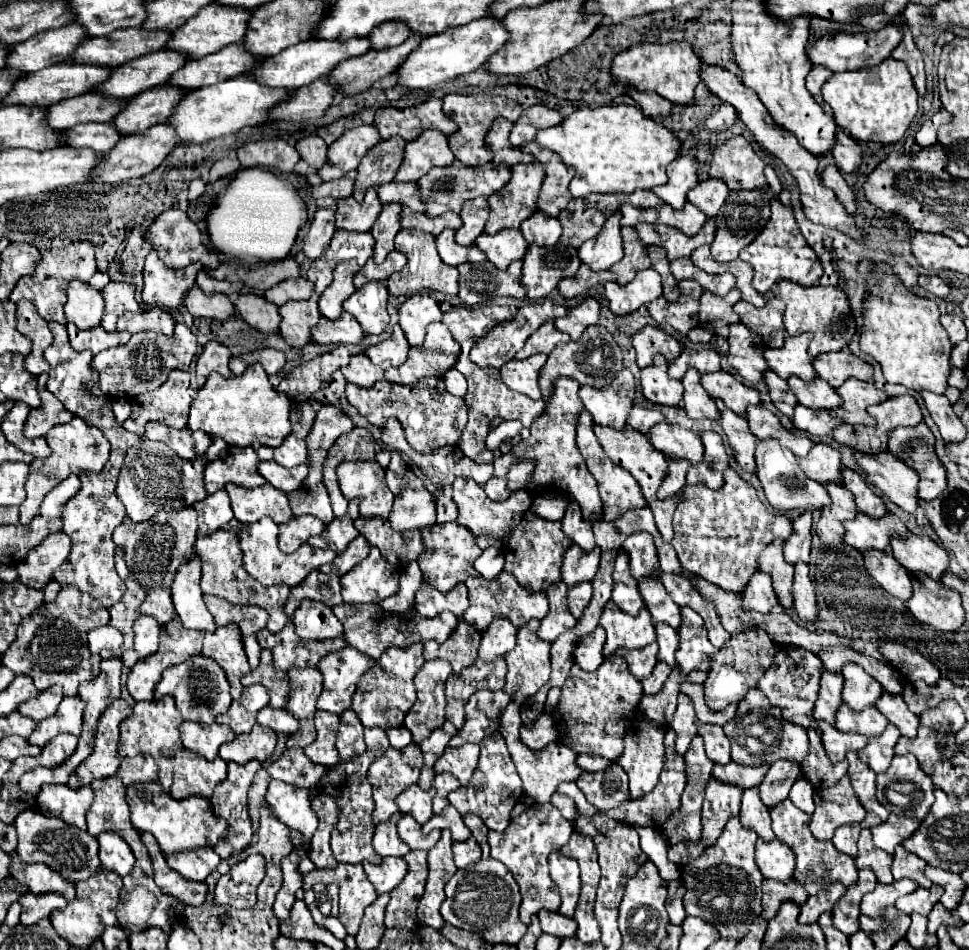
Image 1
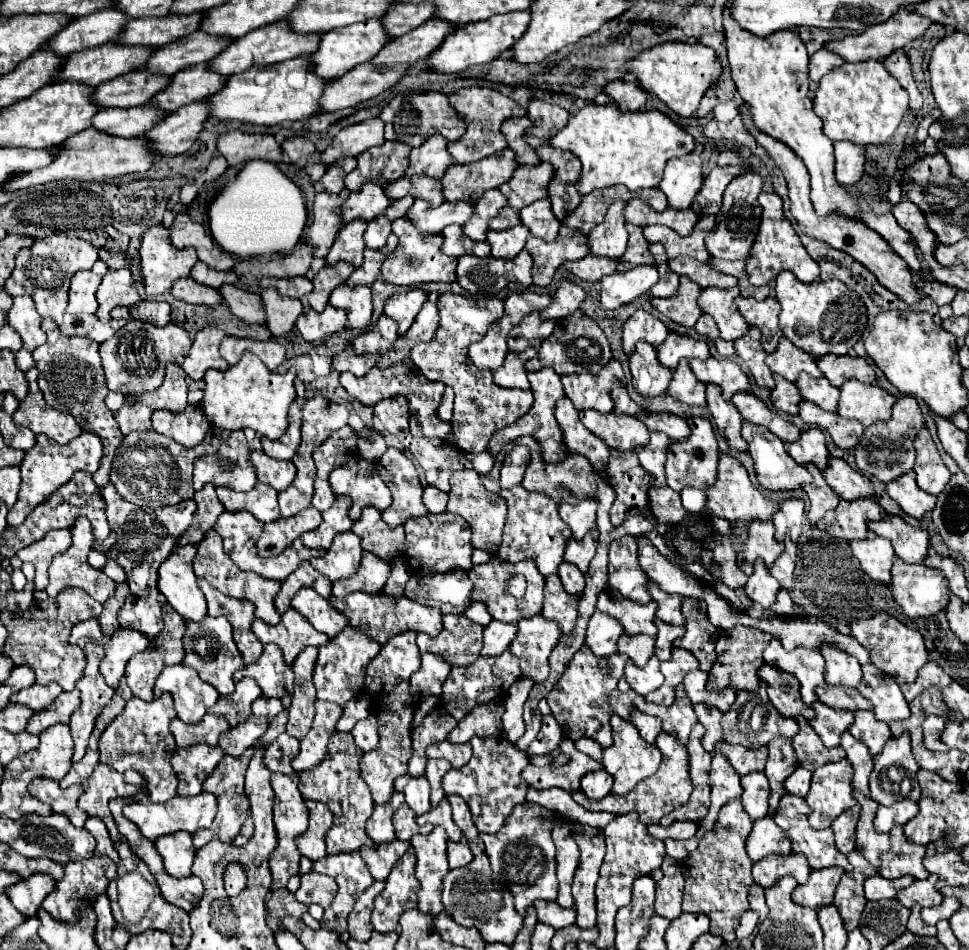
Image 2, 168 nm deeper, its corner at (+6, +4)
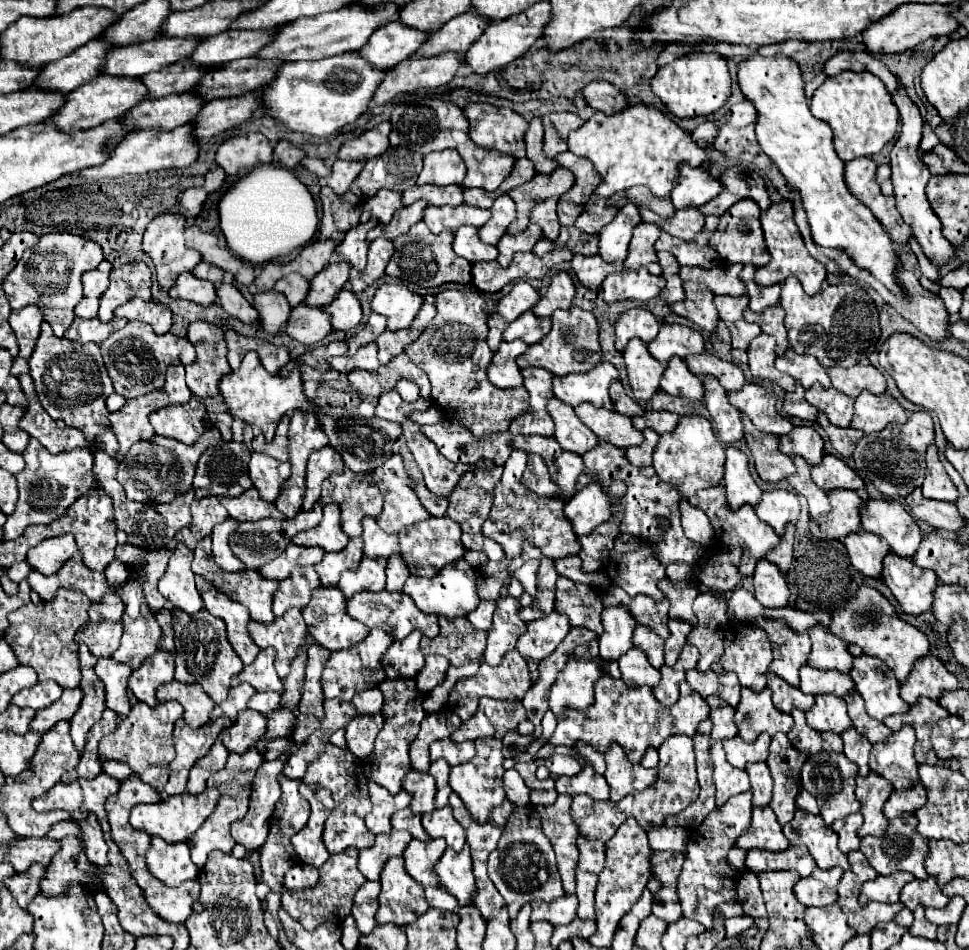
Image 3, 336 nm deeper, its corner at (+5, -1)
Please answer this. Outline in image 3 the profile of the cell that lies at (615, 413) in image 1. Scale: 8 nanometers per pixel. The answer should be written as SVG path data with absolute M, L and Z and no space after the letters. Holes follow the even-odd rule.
M597 363L589 373L571 373L565 377L553 377L553 395L577 407L579 403L593 403L595 407L603 407L609 399L609 385L619 379L619 371L607 363Z

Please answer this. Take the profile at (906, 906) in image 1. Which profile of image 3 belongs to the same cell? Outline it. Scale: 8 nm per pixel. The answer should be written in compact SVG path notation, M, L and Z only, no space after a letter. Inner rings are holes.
M927 877L923 881L913 879L909 885L905 885L901 891L901 903L909 911L915 911L917 905L945 907L949 903L949 897L939 889L939 885L937 885L937 881L933 881L933 877Z

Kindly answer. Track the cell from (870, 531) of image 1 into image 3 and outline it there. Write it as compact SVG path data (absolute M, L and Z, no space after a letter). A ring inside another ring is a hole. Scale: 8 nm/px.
M833 489L827 493L831 511L819 519L819 529L829 539L843 539L853 531L861 529L861 507L865 501L855 491Z

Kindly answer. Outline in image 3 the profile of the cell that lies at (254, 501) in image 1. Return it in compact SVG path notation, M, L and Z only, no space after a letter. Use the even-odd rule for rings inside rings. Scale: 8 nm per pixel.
M251 487L239 497L219 497L221 505L229 511L229 515L237 521L259 521L265 517L281 519L281 513L273 503L267 503L259 497L257 489Z

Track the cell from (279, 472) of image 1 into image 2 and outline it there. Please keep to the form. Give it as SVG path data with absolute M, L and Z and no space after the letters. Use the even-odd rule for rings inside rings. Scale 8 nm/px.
M250 452L250 460L252 460L254 468L256 468L258 482L270 484L278 492L282 492L284 488L288 488L292 484L292 480L296 478L296 466L294 466L294 462L274 460L274 458L266 456L264 452Z

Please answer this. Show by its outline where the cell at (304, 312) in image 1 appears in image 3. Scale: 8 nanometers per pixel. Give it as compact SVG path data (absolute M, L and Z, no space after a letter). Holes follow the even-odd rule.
M277 291L257 293L253 297L253 307L259 311L259 321L267 333L279 333L285 329L285 321L291 313L285 295Z

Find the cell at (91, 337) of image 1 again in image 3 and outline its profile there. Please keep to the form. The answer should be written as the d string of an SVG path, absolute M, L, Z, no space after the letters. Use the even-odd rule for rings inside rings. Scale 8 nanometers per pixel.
M75 317L73 325L67 329L65 337L67 337L67 339L73 339L73 341L79 341L79 343L93 341L93 343L101 345L113 331L121 329L125 323L127 323L125 319L111 319L109 323L103 323L103 321L99 321L97 317L95 317L95 319Z

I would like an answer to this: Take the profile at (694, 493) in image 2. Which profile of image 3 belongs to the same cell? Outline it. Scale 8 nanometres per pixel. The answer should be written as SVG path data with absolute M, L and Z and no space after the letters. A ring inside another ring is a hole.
M723 485L701 489L695 497L689 499L689 503L699 507L709 517L709 521L711 521L711 525L715 529L715 537L717 537L719 543L743 549L743 557L741 557L741 573L743 575L751 575L755 571L757 561L763 559L765 553L771 551L773 547L777 547L777 543L779 543L779 537L773 531L773 527L763 523L755 515L755 509L751 505L743 505L741 509L735 509L735 511L729 509L729 505L725 505L725 487Z

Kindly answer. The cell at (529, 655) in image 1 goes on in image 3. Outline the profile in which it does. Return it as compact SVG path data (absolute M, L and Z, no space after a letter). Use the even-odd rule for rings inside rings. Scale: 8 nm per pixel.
M553 611L551 615L527 625L527 633L517 641L517 651L523 657L531 657L535 663L539 663L553 653L553 649L565 639L569 629L569 619L563 617L563 613Z

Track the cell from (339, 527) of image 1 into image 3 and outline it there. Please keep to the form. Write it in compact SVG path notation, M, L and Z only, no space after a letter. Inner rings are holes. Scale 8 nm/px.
M333 503L325 505L321 523L317 527L313 527L313 529L297 533L293 537L293 543L301 545L301 547L317 545L317 547L323 547L325 551L341 551L341 549L345 549L349 537L341 531L339 519L341 519L339 517L339 507L333 505Z

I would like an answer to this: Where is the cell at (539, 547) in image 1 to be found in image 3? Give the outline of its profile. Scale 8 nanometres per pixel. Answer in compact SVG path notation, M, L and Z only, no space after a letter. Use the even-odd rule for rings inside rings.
M513 451L511 457L507 459L505 467L503 467L503 477L495 487L495 501L489 513L489 519L483 525L483 533L485 537L497 541L507 559L519 557L521 555L521 545L527 539L531 545L539 547L545 557L557 561L561 557L569 557L569 555L577 555L581 549L581 543L577 539L577 535L573 533L573 525L569 519L565 519L565 501L555 499L555 497L539 497L533 491L529 491L523 483L521 483L521 475L527 467L527 453L525 451Z

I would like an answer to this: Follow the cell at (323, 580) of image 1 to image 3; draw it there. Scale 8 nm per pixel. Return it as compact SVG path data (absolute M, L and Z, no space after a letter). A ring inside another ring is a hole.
M313 567L293 569L293 573L287 579L279 581L279 589L273 595L275 617L281 617L291 607L303 609L309 603L313 589L317 589L319 585L321 585L321 581L319 581Z

